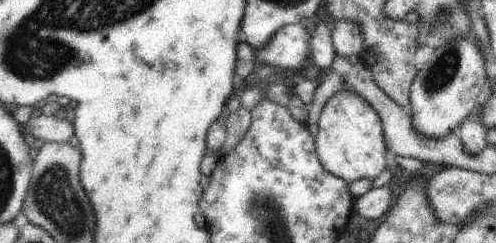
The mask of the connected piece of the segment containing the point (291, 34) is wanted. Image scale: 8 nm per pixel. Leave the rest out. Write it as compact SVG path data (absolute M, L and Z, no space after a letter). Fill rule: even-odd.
M284 25L262 48L255 49L254 63L258 68L269 64L281 71L300 70L311 62L309 44L310 37L303 25Z

